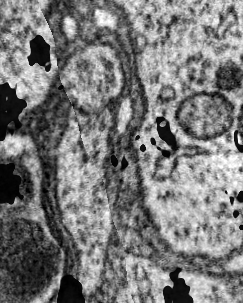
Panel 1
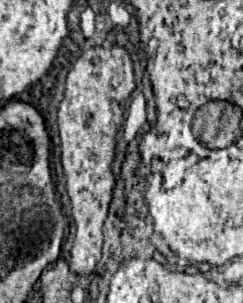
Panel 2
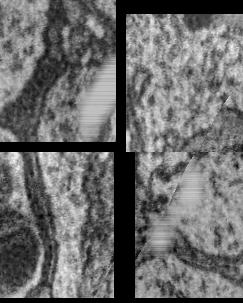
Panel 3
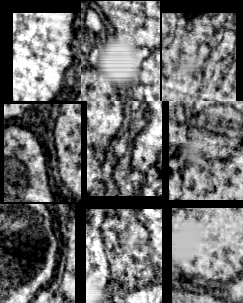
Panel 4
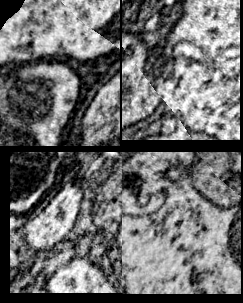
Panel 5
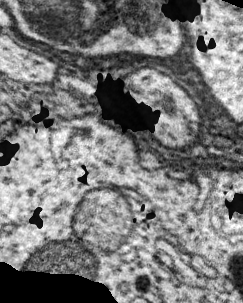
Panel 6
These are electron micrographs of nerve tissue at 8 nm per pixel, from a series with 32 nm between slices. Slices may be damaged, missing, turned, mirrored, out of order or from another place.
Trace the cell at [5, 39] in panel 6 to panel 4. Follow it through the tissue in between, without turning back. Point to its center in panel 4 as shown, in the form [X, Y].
[92, 113]

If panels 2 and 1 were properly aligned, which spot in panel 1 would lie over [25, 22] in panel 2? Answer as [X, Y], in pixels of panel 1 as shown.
[17, 56]

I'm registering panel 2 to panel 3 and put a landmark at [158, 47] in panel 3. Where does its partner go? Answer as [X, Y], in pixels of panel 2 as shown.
[172, 14]

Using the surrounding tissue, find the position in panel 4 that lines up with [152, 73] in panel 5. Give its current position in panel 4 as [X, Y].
[124, 93]

